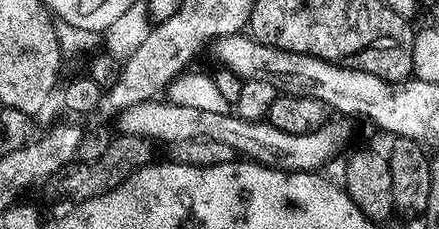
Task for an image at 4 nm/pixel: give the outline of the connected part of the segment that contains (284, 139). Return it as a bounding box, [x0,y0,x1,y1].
[116,97,349,172]

